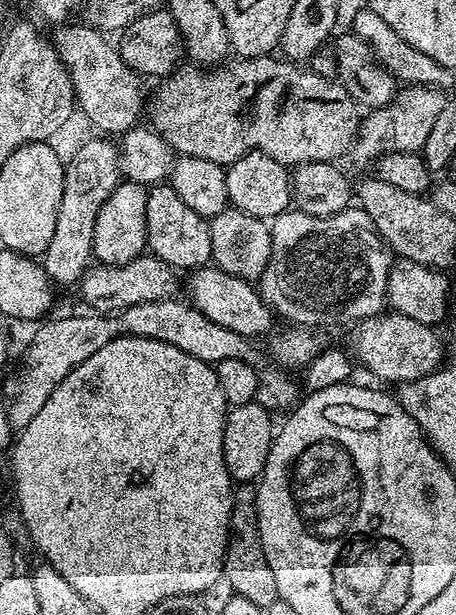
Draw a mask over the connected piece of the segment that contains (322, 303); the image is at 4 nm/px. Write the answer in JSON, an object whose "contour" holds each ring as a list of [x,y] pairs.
{"contour":[[[289,208],[271,219],[272,247],[270,260],[258,279],[258,289],[265,304],[277,315],[289,318],[289,323],[300,328],[336,326],[339,322],[355,324],[363,318],[373,318],[385,309],[388,293],[388,273],[394,261],[382,236],[374,228],[370,216],[359,208],[349,208],[334,216],[319,218]]]}

